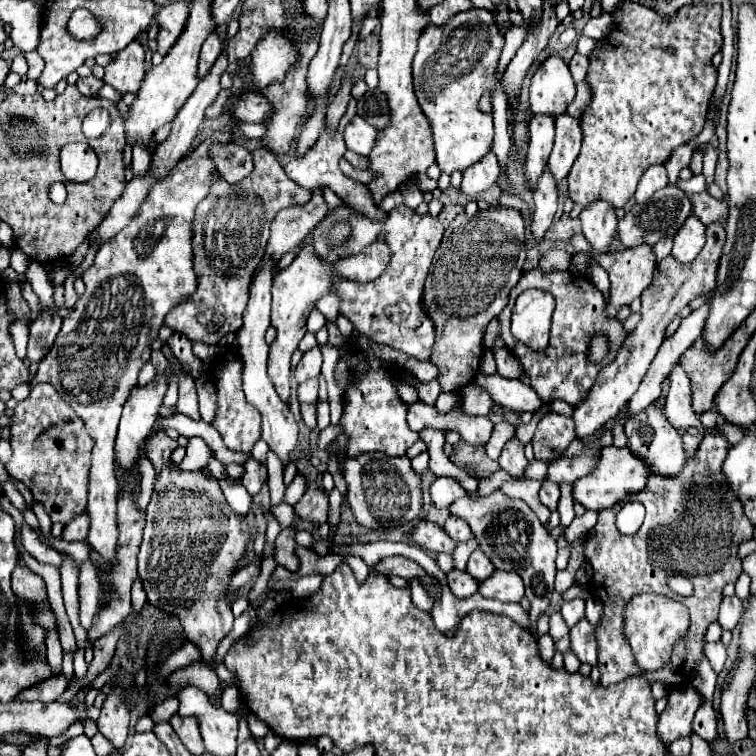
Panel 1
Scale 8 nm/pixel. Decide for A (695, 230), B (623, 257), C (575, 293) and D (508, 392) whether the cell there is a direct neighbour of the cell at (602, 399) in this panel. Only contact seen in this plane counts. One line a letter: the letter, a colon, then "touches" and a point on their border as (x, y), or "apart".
A: touches (696, 256)
B: touches (652, 279)
C: touches (601, 369)
D: apart

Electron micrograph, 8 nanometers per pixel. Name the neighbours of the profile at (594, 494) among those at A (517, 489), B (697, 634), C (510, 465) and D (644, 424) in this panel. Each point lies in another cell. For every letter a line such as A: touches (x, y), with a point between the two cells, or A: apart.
A: apart
B: touches (641, 489)
C: apart
D: touches (640, 459)

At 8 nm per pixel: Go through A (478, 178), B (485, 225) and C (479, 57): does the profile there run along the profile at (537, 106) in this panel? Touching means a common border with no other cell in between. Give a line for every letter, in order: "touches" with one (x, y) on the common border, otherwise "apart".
A: apart
B: apart
C: apart

